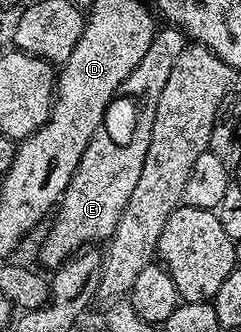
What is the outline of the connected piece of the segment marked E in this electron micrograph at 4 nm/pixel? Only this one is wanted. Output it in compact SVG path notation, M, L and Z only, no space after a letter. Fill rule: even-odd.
M158 28L151 39L151 47L147 47L143 59L139 59L139 67L135 67L135 71L131 71L131 75L127 75L127 79L121 84L120 92L134 97L141 104L137 122L133 125L133 134L126 145L120 145L111 134L98 131L91 143L87 143L87 151L83 151L56 206L55 216L52 218L53 226L41 241L41 261L46 265L46 270L55 271L86 246L96 246L96 241L108 242L113 236L119 223L119 215L123 215L123 207L127 207L127 199L131 199L131 191L135 191L135 183L139 183L143 159L147 159L147 147L151 131L155 127L155 107L159 95L163 95L163 86L167 83L179 55L183 55L186 44L187 38L182 29Z

